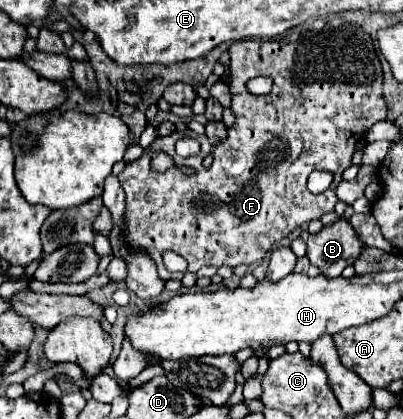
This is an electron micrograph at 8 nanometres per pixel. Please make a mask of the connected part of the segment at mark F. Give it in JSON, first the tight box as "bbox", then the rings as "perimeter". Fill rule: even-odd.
{"bbox":[118,22,386,280],"perimeter":[[[334,22],[332,28],[326,26],[326,28],[322,28],[322,30],[304,32],[296,42],[290,42],[290,44],[282,44],[282,42],[278,42],[278,40],[266,40],[266,42],[262,42],[262,40],[240,40],[240,42],[232,42],[232,46],[228,48],[228,52],[230,52],[230,94],[232,94],[232,112],[234,112],[234,116],[236,116],[236,124],[228,128],[228,138],[222,140],[220,144],[212,146],[212,144],[208,142],[208,138],[204,138],[204,136],[194,136],[194,138],[200,142],[200,152],[198,152],[196,156],[182,158],[182,156],[176,154],[174,144],[176,144],[180,138],[184,138],[184,136],[190,136],[190,138],[192,138],[192,130],[174,132],[172,136],[160,136],[160,138],[156,138],[156,140],[144,150],[144,154],[142,154],[138,160],[126,164],[126,168],[118,174],[118,180],[120,180],[120,184],[122,184],[124,192],[126,192],[126,214],[124,214],[126,244],[144,250],[144,252],[154,260],[154,264],[156,264],[158,274],[160,274],[162,280],[182,280],[182,276],[184,276],[182,272],[168,272],[168,270],[166,270],[166,266],[164,266],[164,262],[162,262],[162,254],[164,254],[166,250],[180,254],[180,256],[188,262],[188,272],[198,272],[202,266],[216,266],[216,268],[220,268],[220,266],[226,264],[226,266],[232,266],[232,268],[234,268],[234,266],[238,266],[238,264],[254,264],[254,262],[260,262],[260,260],[266,256],[266,252],[270,252],[270,250],[272,250],[282,238],[286,238],[290,232],[294,232],[296,228],[300,228],[302,224],[306,224],[306,222],[310,222],[310,220],[318,220],[320,216],[332,212],[334,206],[336,206],[336,202],[338,202],[338,198],[336,198],[336,186],[342,182],[342,172],[352,164],[352,154],[354,154],[356,142],[360,142],[360,140],[364,138],[364,134],[366,134],[366,130],[368,130],[370,126],[374,126],[376,122],[380,122],[380,120],[386,118],[386,102],[384,102],[384,96],[382,96],[382,68],[380,68],[378,56],[376,56],[376,52],[374,52],[370,34],[368,34],[366,30],[362,30],[360,26],[356,26],[356,24],[350,24],[350,22]],[[256,76],[270,76],[270,78],[274,80],[274,88],[272,88],[272,92],[270,92],[268,96],[252,96],[252,94],[246,90],[246,82],[248,82],[250,78],[256,78]],[[160,150],[166,152],[166,154],[170,154],[172,160],[174,160],[174,168],[170,168],[170,170],[164,172],[164,174],[158,174],[158,172],[154,172],[154,170],[150,168],[150,156],[152,156],[154,152],[160,152]],[[206,156],[212,156],[212,158],[214,158],[214,162],[212,162],[210,168],[204,168],[204,166],[202,166],[202,160],[204,160]],[[182,168],[190,168],[190,170],[194,170],[194,174],[184,174]],[[314,168],[316,168],[316,170],[330,170],[330,172],[334,174],[332,186],[330,186],[326,192],[322,192],[322,194],[310,194],[308,188],[306,188],[306,180],[308,180],[308,176],[310,176],[310,172],[312,172]]]}

